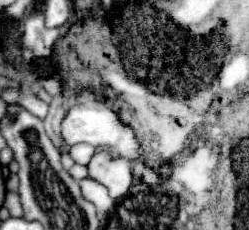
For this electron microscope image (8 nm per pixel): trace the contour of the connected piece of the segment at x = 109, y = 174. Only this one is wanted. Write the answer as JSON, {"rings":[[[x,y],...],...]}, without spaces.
{"rings":[[[96,152],[88,166],[88,176],[108,188],[110,196],[122,198],[132,186],[132,162],[112,158],[106,152]]]}

